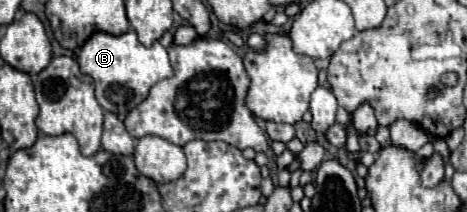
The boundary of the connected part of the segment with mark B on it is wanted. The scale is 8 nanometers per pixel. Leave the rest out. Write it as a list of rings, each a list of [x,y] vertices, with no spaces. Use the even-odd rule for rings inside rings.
[[[127,30],[121,36],[95,32],[79,50],[77,62],[81,66],[81,72],[89,74],[95,80],[95,98],[101,108],[121,118],[125,118],[147,98],[153,84],[171,78],[173,74],[167,50],[159,42],[153,42],[149,48],[145,48],[143,44],[139,44],[135,30]]]

